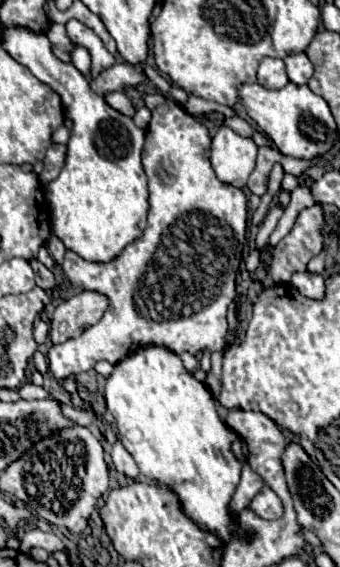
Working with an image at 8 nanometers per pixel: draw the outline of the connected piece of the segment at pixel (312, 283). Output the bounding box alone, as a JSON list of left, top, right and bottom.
[290,270,324,298]

